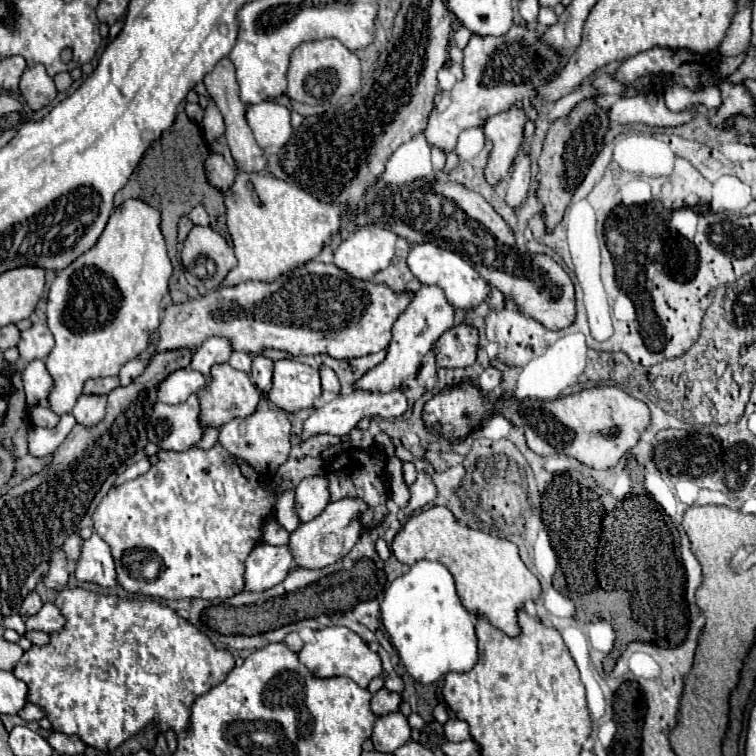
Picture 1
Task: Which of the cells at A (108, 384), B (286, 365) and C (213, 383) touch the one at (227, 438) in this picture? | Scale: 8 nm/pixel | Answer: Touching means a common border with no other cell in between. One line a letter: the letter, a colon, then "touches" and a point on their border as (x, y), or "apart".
A: apart
B: touches (277, 406)
C: touches (242, 417)

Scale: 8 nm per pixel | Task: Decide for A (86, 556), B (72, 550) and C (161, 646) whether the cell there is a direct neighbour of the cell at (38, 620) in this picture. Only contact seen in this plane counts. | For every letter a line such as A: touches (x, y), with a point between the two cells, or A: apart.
A: apart
B: apart
C: touches (61, 615)

